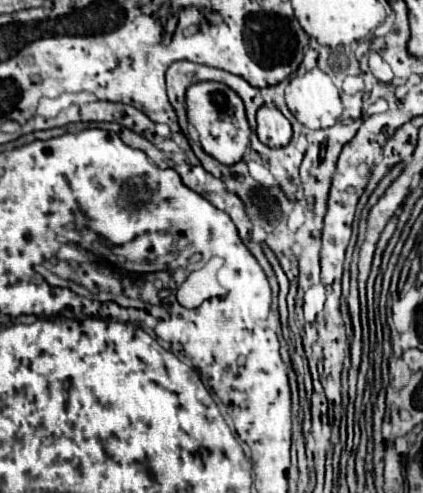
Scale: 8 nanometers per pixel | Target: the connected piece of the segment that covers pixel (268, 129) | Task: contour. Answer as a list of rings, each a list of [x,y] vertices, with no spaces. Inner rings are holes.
[[[261,106],[257,110],[257,136],[267,146],[287,146],[291,140],[291,124],[275,106]]]

